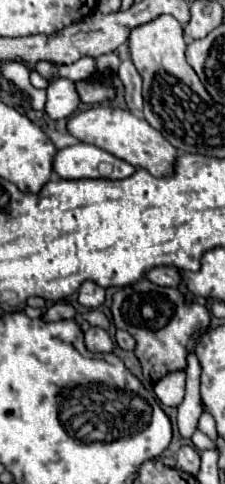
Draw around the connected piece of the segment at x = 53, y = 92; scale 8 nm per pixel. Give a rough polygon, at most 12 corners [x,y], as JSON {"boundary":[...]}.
{"boundary":[[57,79],[47,87],[45,113],[71,117],[79,105],[75,81]]}

